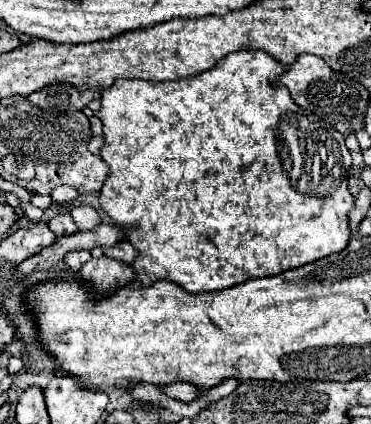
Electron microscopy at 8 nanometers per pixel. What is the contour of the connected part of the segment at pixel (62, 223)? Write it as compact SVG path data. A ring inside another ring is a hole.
M67 212L51 218L47 222L47 226L51 228L51 232L55 232L55 236L67 236L67 234L75 234L77 232L77 226L75 226L75 222L71 220L71 216Z

